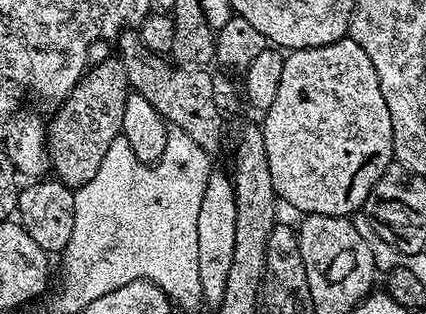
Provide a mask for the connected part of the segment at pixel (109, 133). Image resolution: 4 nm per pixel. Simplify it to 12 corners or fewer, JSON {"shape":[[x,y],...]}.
{"shape":[[115,56],[76,82],[46,125],[50,169],[90,183],[121,136],[130,92]]}

